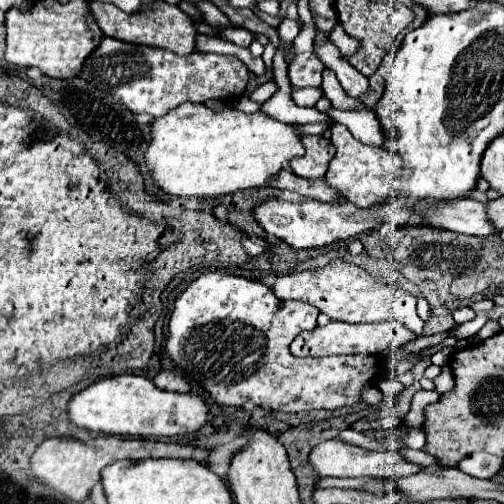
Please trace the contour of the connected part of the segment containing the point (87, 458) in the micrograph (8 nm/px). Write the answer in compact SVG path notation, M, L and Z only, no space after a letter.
M101 436L89 442L77 438L47 438L31 458L33 476L53 490L65 494L75 502L85 502L95 484L101 480L101 470L117 460L143 460L143 458L193 458L201 464L207 464L211 450L185 446L185 444L165 444L143 438L119 438L119 436Z

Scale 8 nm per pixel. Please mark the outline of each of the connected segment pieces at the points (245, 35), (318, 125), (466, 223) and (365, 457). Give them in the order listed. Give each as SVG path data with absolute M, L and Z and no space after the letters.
M223 28L223 30L219 30L219 34L221 34L221 38L229 40L237 46L243 46L243 48L249 48L253 42L253 34L245 28Z
M315 122L315 124L303 124L295 126L295 130L301 130L303 134L323 134L331 124L329 122Z
M453 200L441 204L419 204L415 208L425 220L435 228L445 228L461 234L473 236L491 236L497 234L497 228L487 220L487 206L477 200Z
M331 438L323 444L317 444L309 456L311 466L319 476L337 476L337 478L357 478L357 476L373 476L373 478L403 478L415 472L421 472L419 464L405 460L401 452L371 452L353 444L343 442L341 438Z

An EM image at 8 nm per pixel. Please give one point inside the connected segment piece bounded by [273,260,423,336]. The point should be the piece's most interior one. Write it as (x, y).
(343, 291)

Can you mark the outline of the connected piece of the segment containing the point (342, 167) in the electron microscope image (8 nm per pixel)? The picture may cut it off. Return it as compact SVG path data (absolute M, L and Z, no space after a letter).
M333 123L330 132L330 141L335 146L337 154L331 160L329 170L325 174L327 184L339 190L349 202L353 202L359 208L369 208L373 204L389 200L397 184L397 172L401 168L399 156L393 156L385 148L369 146L369 144L355 140L347 127L342 124Z

